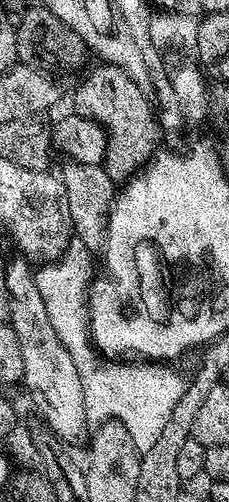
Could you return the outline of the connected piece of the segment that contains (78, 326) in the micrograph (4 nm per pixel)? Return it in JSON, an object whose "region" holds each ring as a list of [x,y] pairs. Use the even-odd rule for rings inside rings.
{"region":[[[73,247],[67,255],[40,266],[35,273],[39,293],[59,341],[63,342],[75,363],[83,389],[84,413],[88,414],[89,421],[99,423],[100,414],[114,418],[123,426],[137,453],[142,455],[159,441],[176,402],[185,392],[186,380],[161,363],[141,363],[139,367],[127,369],[107,369],[96,363],[97,355],[88,334],[88,287],[93,277],[91,259],[92,252]]]}

